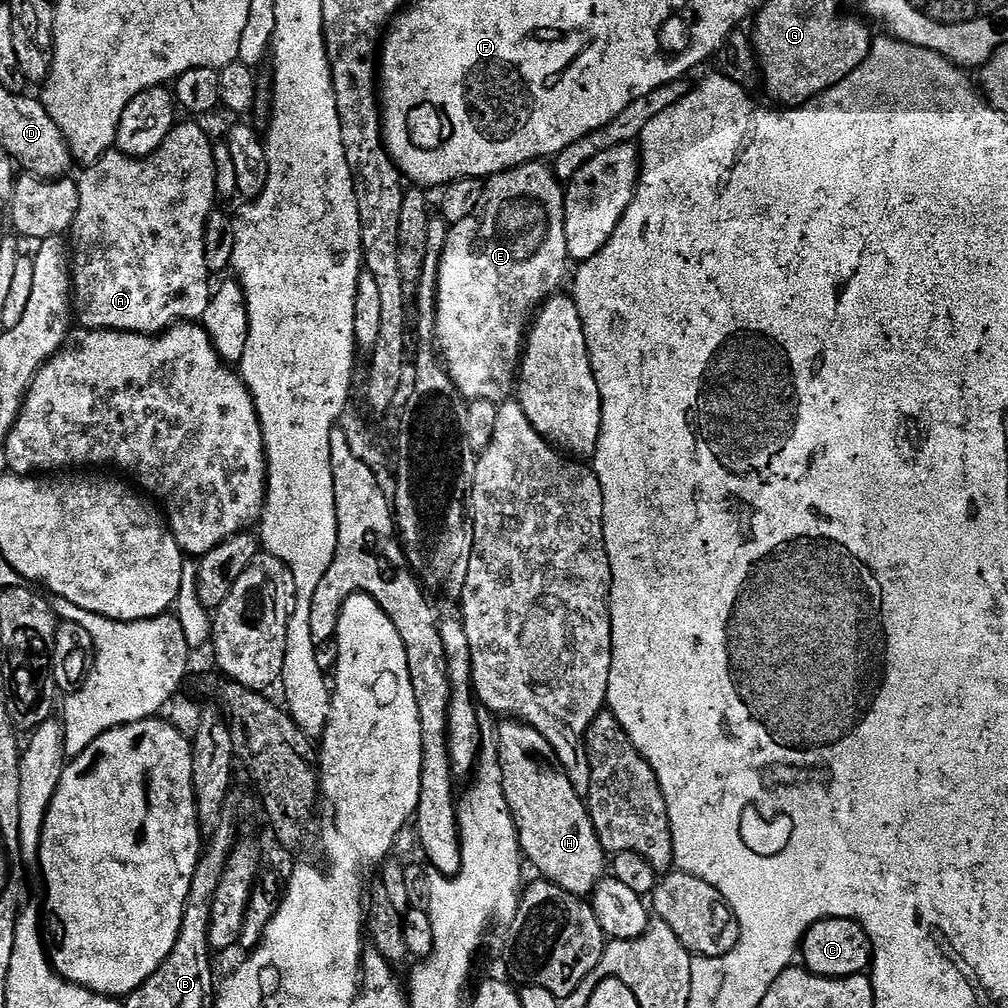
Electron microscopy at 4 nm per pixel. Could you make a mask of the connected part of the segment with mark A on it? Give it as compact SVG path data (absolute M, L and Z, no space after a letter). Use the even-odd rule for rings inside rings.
M177 123L176 127L158 146L151 156L133 158L125 156L119 150L109 150L95 164L85 167L78 176L80 205L70 229L74 241L74 263L72 264L72 283L74 285L74 316L85 329L107 328L114 332L138 332L141 334L159 334L172 327L174 322L196 322L204 315L214 293L213 285L208 285L208 244L204 235L208 232L208 219L212 216L212 207L218 203L216 191L216 164L213 152L214 140L204 133L203 123Z

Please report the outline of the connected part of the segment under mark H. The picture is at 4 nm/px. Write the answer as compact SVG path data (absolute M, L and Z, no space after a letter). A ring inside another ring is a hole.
M515 718L503 723L498 728L500 765L506 802L520 835L521 853L543 879L575 896L587 897L595 892L606 872L606 853L594 830L587 803L560 767L556 752L541 732Z

